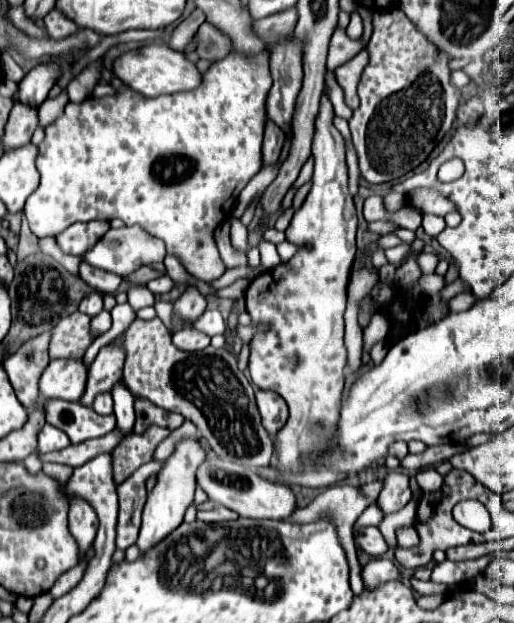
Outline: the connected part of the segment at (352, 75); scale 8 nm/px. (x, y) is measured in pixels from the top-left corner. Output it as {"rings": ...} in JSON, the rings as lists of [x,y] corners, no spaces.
{"rings":[[[363,49],[351,61],[347,61],[341,67],[337,67],[335,73],[333,73],[335,79],[337,79],[337,83],[339,83],[339,87],[345,91],[345,103],[351,109],[357,109],[359,107],[357,85],[359,85],[359,79],[361,79],[361,73],[363,73],[365,65],[367,65],[367,51]]]}

